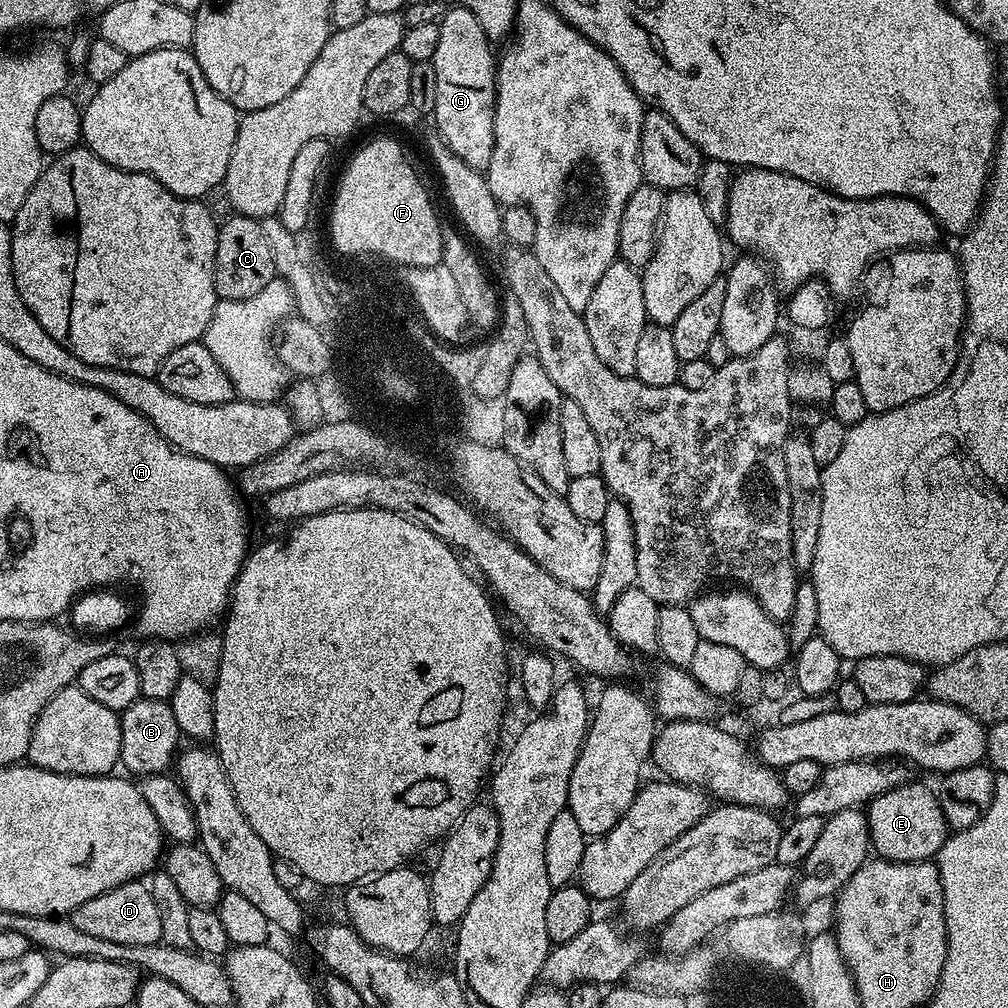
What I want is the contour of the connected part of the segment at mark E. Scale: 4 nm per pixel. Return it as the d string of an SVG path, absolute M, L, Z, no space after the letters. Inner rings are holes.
M905 782L897 788L892 788L886 794L875 796L866 808L871 847L877 857L894 862L918 862L919 860L931 861L939 852L940 847L950 835L950 829L942 812L939 795L932 792L924 784L911 784Z

